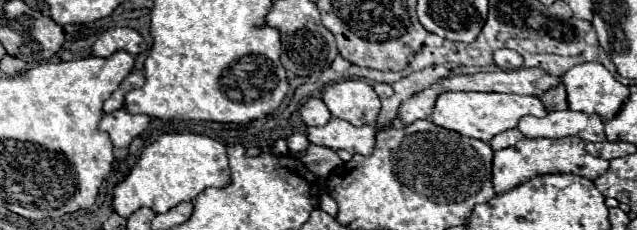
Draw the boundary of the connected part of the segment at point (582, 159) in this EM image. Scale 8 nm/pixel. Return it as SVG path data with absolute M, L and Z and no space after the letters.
M562 137L562 139L522 139L510 149L494 151L494 165L492 165L492 183L496 193L506 193L508 189L532 179L534 175L544 173L574 173L586 179L596 179L608 169L608 161L586 153L586 143L580 137Z

